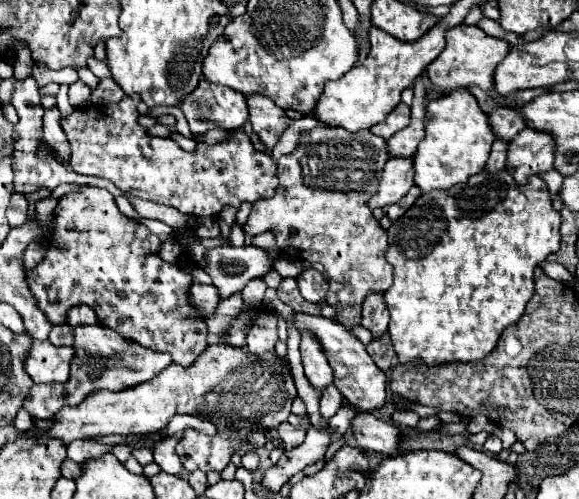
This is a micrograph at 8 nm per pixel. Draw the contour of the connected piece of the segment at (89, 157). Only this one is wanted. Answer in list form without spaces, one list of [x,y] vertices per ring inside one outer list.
[[[124,95],[122,101],[110,103],[110,105],[90,105],[90,107],[76,107],[66,119],[60,119],[60,127],[64,129],[70,147],[72,147],[72,159],[70,167],[76,173],[82,175],[96,175],[110,179],[118,189],[132,193],[140,199],[148,199],[154,203],[170,205],[176,207],[180,213],[196,215],[196,217],[210,217],[218,215],[224,205],[240,207],[242,201],[258,201],[264,197],[272,197],[278,179],[276,179],[276,163],[268,153],[260,153],[252,147],[250,137],[244,131],[236,131],[230,135],[228,141],[218,143],[218,145],[206,145],[200,143],[194,153],[182,151],[172,139],[164,137],[154,137],[150,135],[140,123],[138,123],[138,109],[136,105],[140,103],[138,97]]]

